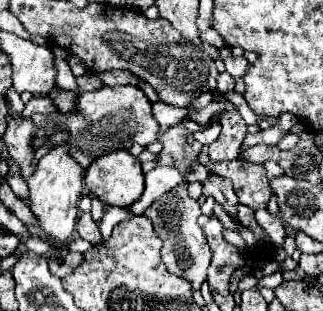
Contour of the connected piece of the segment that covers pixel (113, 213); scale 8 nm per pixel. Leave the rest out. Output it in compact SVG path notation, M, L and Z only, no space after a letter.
M110 206L99 223L103 241L107 241L110 238L113 227L115 225L121 221L130 219L132 216L132 213L125 211L123 208Z

